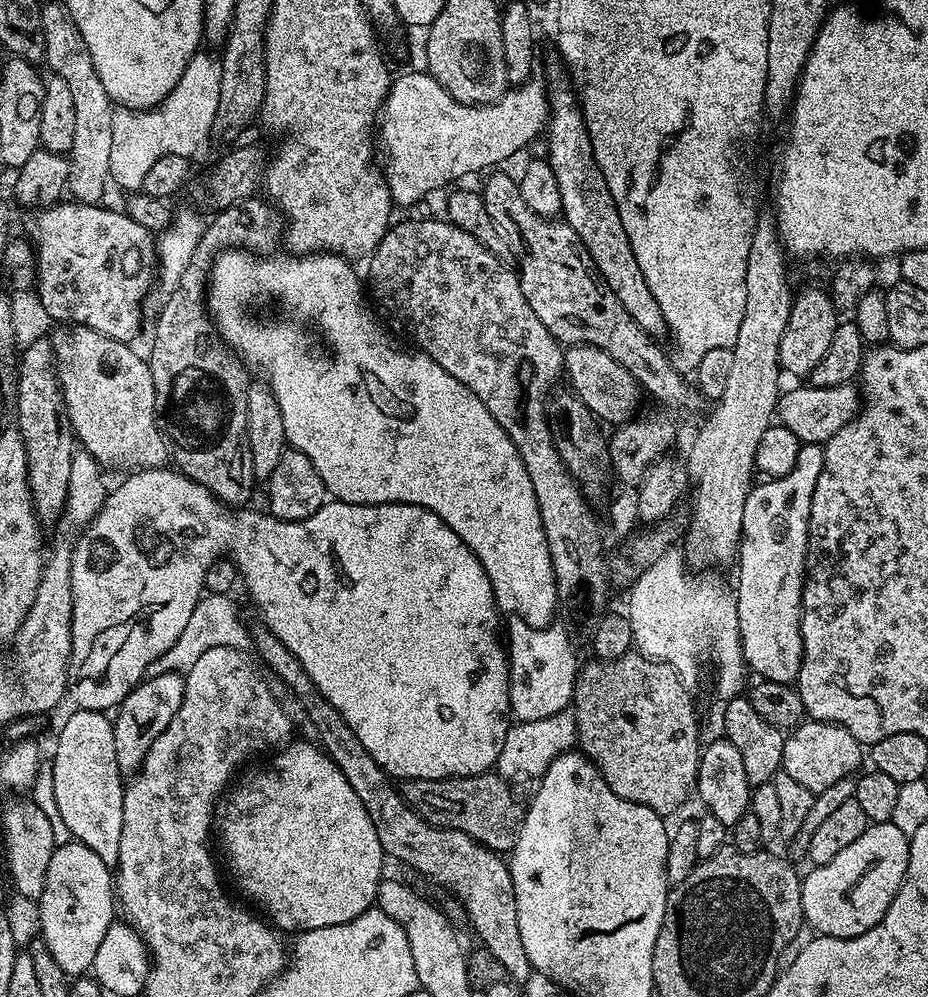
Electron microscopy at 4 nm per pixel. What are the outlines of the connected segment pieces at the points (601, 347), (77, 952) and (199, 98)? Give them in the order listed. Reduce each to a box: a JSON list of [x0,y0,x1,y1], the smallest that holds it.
[[482,170,706,413],[39,842,118,978],[109,50,220,190]]

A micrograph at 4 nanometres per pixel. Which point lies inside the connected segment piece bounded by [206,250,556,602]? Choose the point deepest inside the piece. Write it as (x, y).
(382, 426)

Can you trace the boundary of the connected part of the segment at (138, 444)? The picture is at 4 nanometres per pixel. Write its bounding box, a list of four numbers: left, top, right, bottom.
[50,324,170,472]

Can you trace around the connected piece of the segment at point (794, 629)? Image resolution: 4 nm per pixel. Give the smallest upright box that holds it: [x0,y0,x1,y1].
[734,444,824,684]

